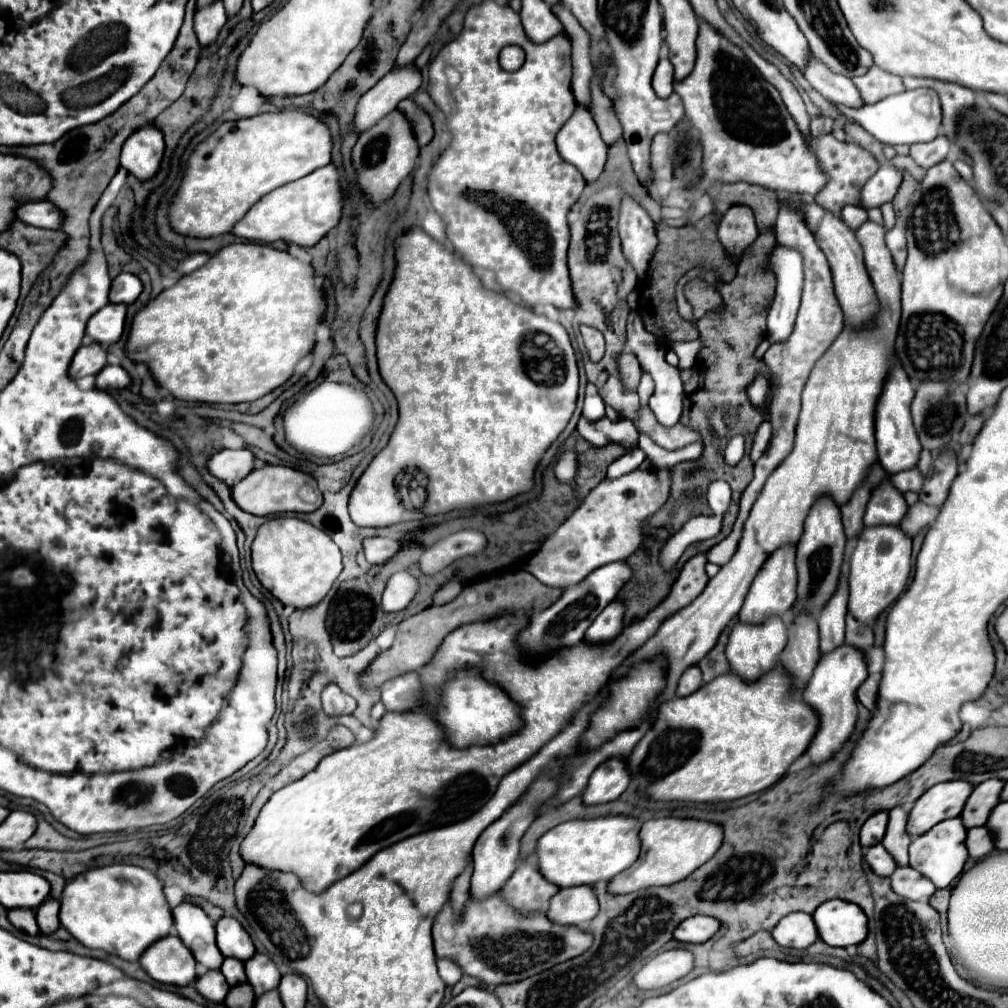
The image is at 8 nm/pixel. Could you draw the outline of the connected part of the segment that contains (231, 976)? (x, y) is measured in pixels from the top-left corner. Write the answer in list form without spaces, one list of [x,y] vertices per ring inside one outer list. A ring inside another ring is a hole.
[[[226,957],[220,971],[224,973],[228,985],[238,985],[238,983],[244,983],[246,981],[246,975],[244,975],[244,963],[240,959],[232,959],[232,957]]]

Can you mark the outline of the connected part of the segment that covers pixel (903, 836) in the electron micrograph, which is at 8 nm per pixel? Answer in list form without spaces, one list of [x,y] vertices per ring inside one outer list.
[[[894,807],[890,811],[888,829],[882,839],[882,845],[892,853],[898,867],[908,865],[908,845],[912,843],[912,837],[906,833],[908,811],[910,811],[910,807]]]

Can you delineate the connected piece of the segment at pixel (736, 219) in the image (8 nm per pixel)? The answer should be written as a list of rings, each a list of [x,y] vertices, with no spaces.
[[[746,206],[732,207],[718,225],[718,239],[726,247],[726,253],[736,259],[736,263],[740,263],[758,234],[753,212]]]

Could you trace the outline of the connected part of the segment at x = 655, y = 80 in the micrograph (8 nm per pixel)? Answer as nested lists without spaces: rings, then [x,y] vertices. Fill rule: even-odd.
[[[662,49],[658,67],[656,67],[654,77],[652,77],[652,89],[656,91],[656,95],[660,99],[666,99],[672,95],[672,85],[674,85],[674,67],[668,59],[668,51]]]

